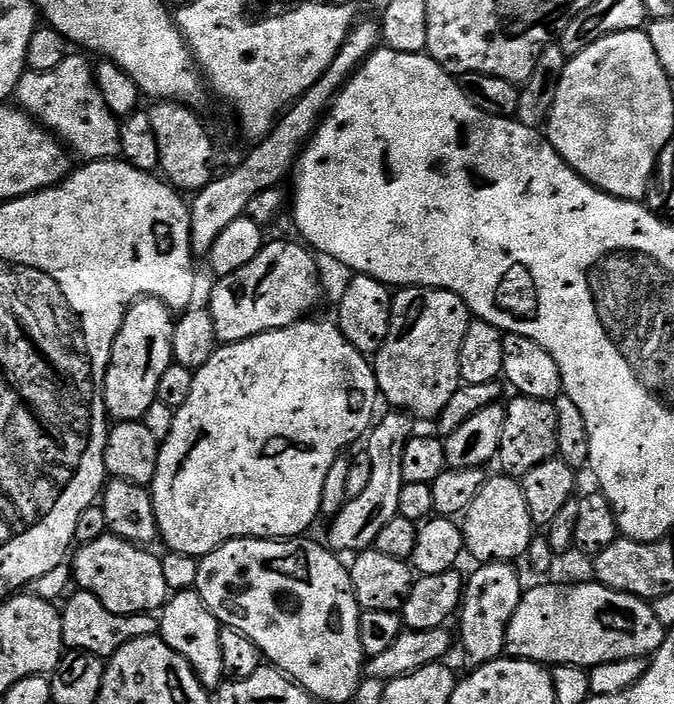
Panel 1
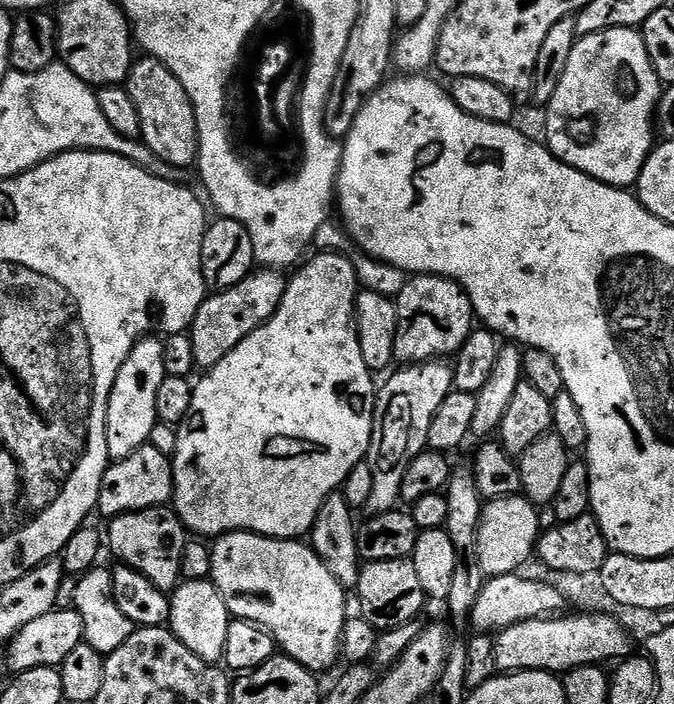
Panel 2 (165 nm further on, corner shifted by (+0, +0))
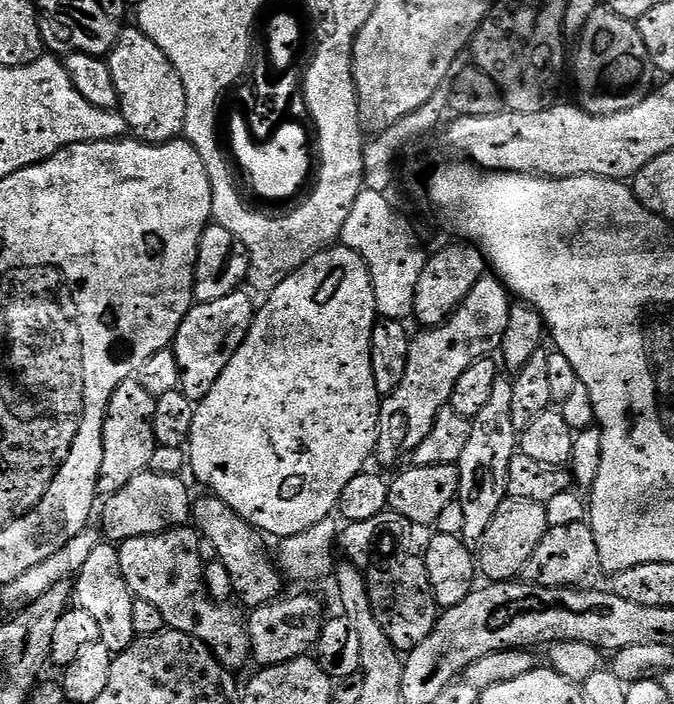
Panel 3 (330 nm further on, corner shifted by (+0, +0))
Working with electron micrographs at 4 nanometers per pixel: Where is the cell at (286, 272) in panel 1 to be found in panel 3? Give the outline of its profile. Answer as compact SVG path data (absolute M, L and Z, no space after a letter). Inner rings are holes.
M244 290L226 294L226 298L218 298L218 302L193 303L170 345L180 371L179 392L193 402L199 402L210 394L210 385L218 382L218 374L230 366L230 358L234 358L238 346L242 346L253 315L254 303Z

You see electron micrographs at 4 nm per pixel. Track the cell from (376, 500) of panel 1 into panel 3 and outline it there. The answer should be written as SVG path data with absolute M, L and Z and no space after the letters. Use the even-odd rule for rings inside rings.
M485 274L451 318L438 328L421 331L421 336L409 343L406 372L400 385L380 402L380 428L376 431L374 453L377 461L396 464L403 456L411 457L418 442L430 434L440 409L449 407L454 382L462 378L474 361L491 357L499 349L511 309L510 293L503 282L495 275Z

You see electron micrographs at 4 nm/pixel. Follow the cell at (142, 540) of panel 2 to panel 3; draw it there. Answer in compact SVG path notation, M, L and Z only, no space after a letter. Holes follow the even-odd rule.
M181 526L119 541L122 578L126 578L126 586L135 599L150 602L150 606L162 614L171 631L193 636L206 645L225 668L237 670L250 660L246 616L235 608L235 603L218 606L217 601L208 596L204 588L205 561L198 554L200 539L195 527Z

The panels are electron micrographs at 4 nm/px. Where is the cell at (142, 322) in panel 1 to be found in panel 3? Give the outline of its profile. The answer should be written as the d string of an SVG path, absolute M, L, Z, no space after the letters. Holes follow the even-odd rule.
M133 378L122 382L108 403L108 413L104 416L102 430L102 470L98 474L96 491L107 498L115 494L134 474L145 471L150 462L150 454L154 454L157 442L152 429L156 397L146 394L142 386Z

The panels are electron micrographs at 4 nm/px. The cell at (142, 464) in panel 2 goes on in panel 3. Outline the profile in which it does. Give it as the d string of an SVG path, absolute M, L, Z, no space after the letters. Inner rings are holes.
M147 470L134 474L134 478L126 482L126 486L122 486L114 495L103 501L103 535L109 541L119 542L187 525L192 514L194 496L193 493L188 493L188 488L182 481L180 476L158 474Z

